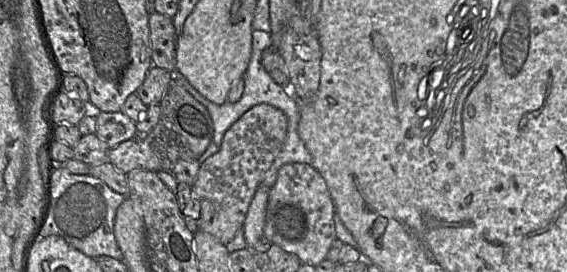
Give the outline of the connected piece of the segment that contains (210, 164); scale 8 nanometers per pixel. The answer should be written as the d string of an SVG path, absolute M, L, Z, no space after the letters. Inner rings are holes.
M265 103L253 106L231 125L219 151L200 165L192 185L193 195L200 204L199 230L213 235L225 245L235 237L243 227L249 205L265 173L282 151L287 129L286 115Z

